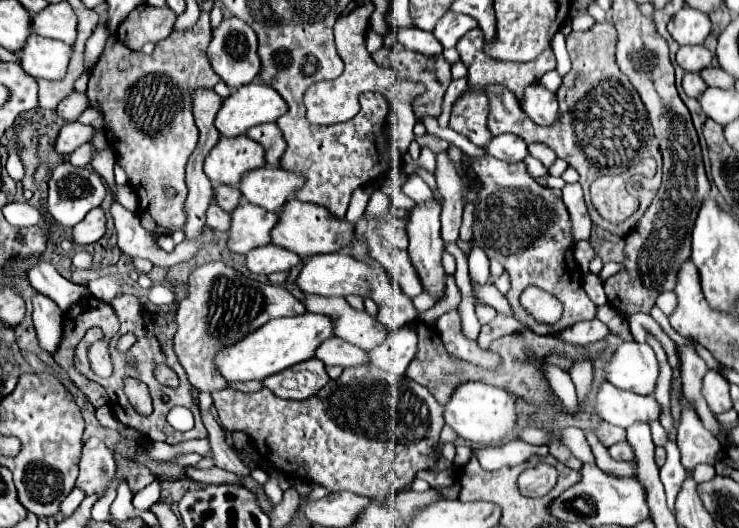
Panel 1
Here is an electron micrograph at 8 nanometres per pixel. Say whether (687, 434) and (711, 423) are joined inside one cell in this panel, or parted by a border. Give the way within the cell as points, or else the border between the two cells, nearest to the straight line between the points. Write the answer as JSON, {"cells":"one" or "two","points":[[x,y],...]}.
{"cells":"two","points":[[682,396],[685,400],[689,401],[703,426],[713,436],[720,439]]}

